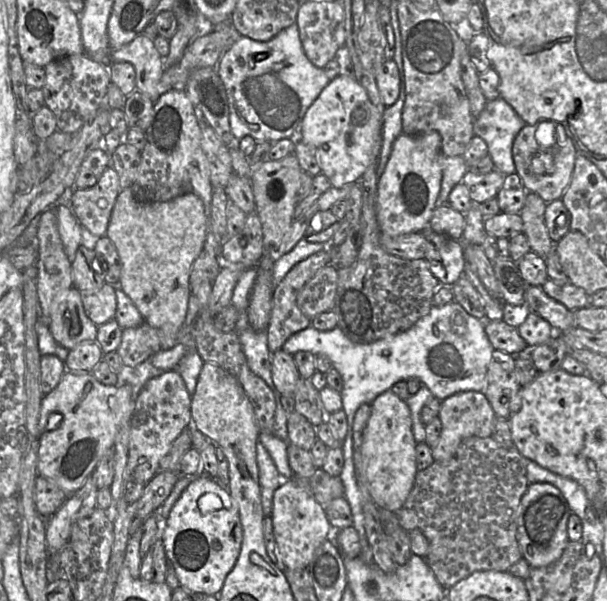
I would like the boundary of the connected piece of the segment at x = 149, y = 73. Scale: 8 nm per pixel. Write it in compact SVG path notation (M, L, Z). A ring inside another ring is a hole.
M140 34L129 44L111 49L109 61L131 63L136 70L137 90L157 101L165 68L164 58L156 49L154 40Z

